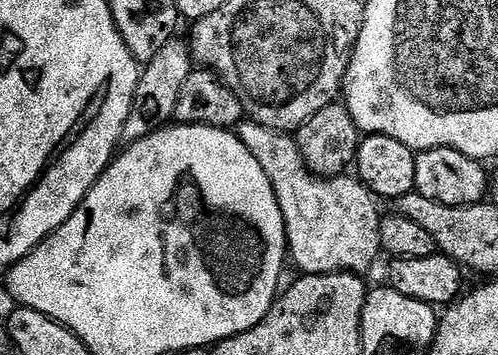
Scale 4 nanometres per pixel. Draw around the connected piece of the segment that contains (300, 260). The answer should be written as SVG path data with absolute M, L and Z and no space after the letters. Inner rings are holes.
M249 121L239 122L236 134L252 157L260 161L268 181L272 181L286 226L288 255L302 275L328 275L332 269L358 273L373 261L374 254L380 251L380 214L372 192L361 181L349 179L346 173L333 177L315 175L303 163L297 142L289 134Z

